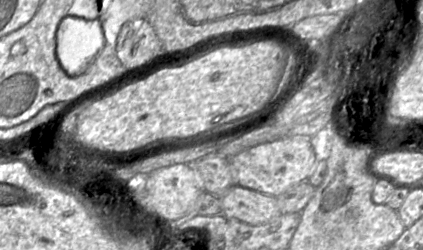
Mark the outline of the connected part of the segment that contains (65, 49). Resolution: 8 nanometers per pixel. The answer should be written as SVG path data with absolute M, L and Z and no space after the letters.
M66 16L56 31L56 57L69 76L84 72L104 45L104 34L98 18L87 20Z

